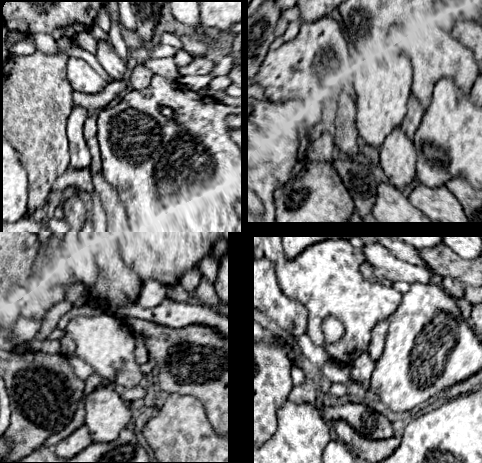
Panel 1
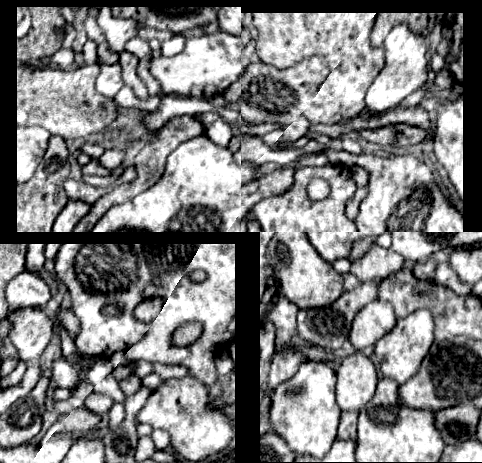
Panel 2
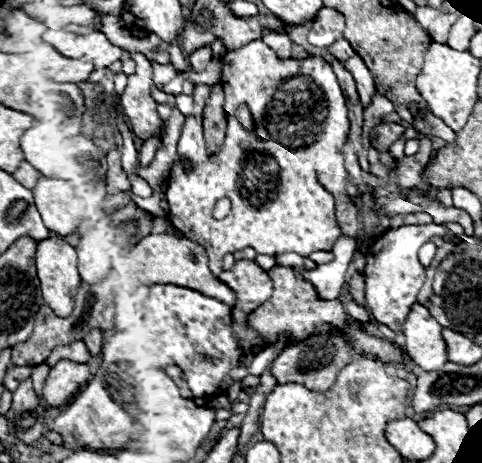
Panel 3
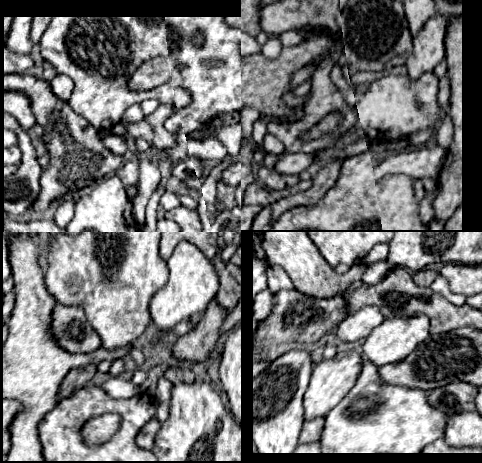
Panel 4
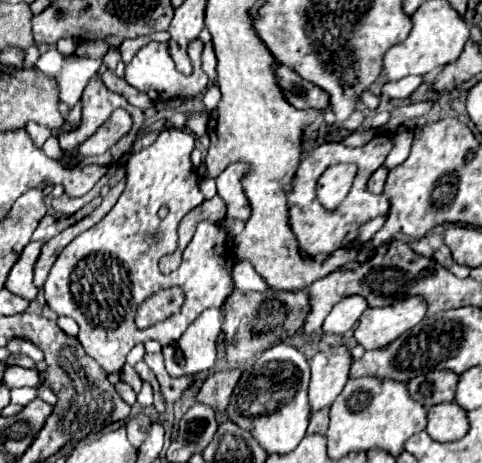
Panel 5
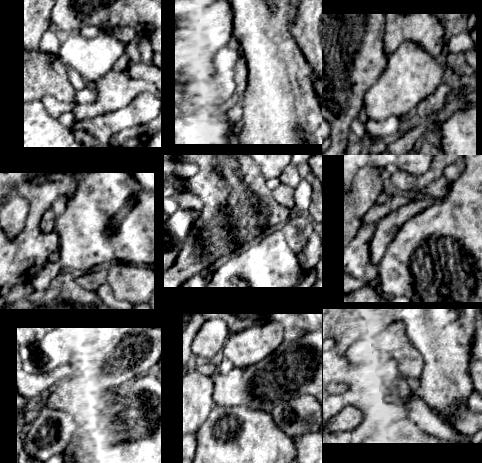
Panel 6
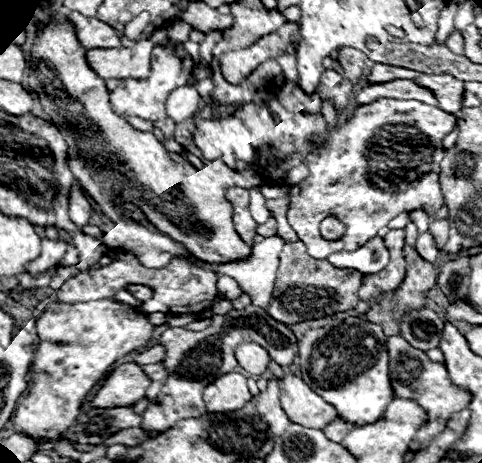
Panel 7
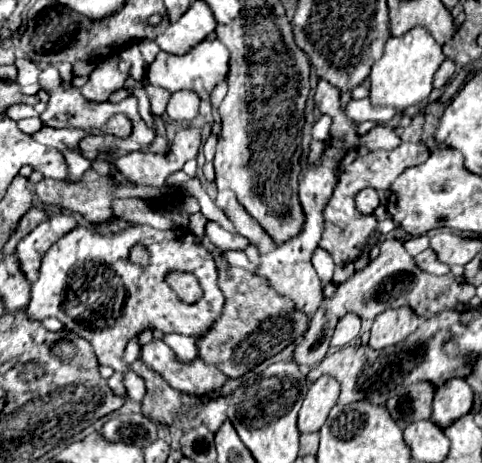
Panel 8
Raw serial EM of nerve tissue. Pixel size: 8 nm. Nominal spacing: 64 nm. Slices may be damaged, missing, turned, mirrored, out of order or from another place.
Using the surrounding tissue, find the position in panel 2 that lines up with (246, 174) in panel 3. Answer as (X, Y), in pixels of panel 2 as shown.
(172, 252)

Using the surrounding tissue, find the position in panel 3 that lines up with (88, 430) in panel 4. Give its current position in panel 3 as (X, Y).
(199, 340)

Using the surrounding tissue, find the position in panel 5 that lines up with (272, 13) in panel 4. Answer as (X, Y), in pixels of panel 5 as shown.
(46, 23)

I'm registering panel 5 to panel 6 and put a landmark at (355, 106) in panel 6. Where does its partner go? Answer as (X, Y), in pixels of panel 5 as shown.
(365, 73)

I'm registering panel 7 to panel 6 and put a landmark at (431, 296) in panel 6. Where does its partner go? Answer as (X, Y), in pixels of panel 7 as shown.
(421, 158)

